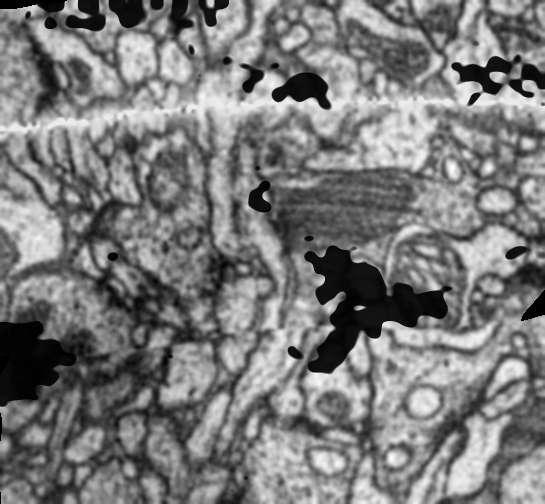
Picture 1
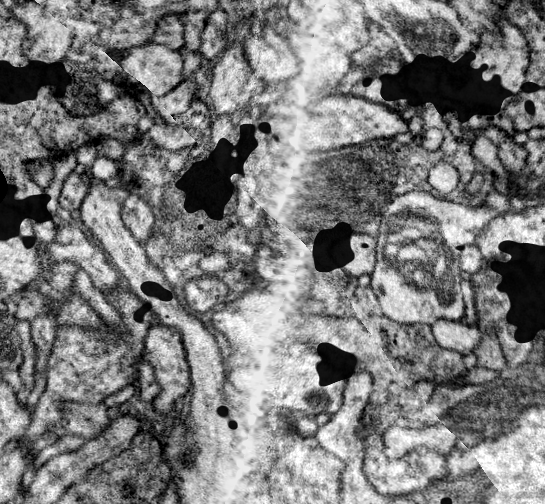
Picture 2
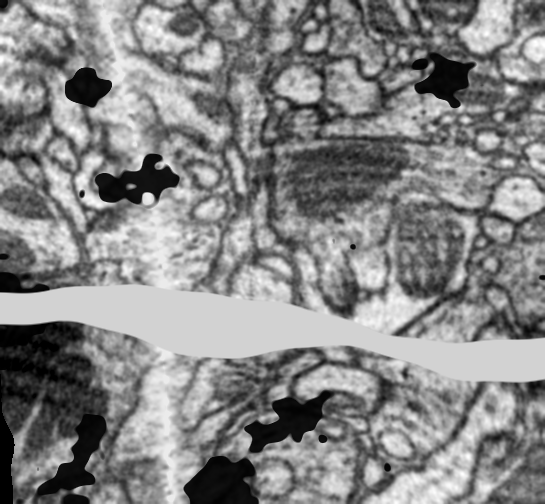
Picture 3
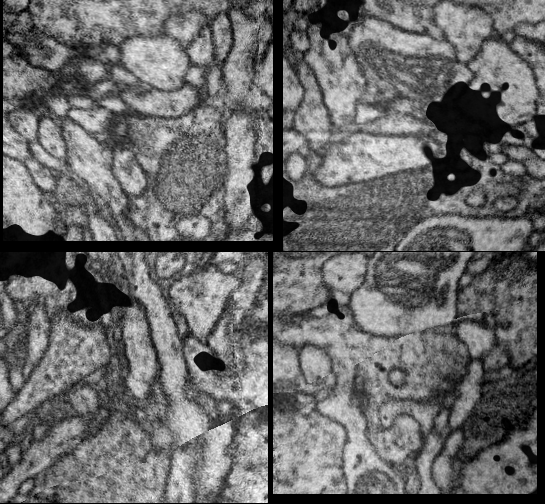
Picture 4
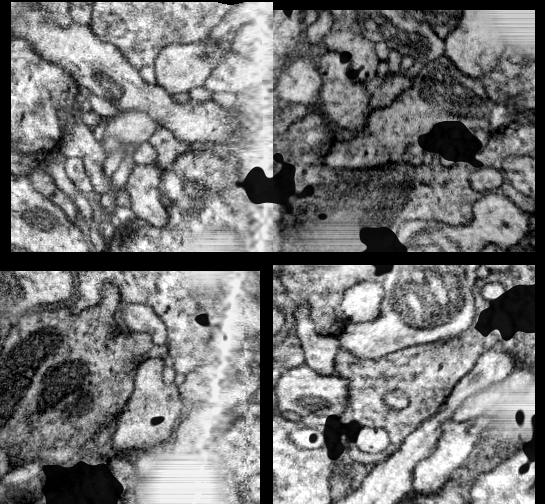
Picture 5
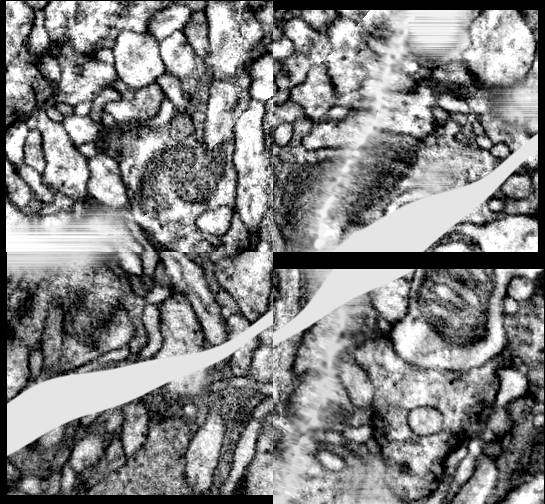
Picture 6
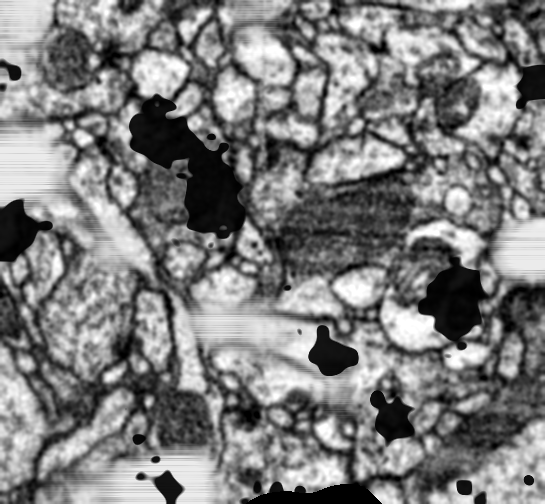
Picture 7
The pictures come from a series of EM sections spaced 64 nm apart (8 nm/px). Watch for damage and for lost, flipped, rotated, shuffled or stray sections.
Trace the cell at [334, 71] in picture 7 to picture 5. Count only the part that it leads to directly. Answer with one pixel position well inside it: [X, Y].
[346, 36]

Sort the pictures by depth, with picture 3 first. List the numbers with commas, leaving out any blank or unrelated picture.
3, 5, 1, 6, 4, 2, 7

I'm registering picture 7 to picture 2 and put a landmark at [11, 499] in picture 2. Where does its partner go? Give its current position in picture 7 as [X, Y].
[17, 480]

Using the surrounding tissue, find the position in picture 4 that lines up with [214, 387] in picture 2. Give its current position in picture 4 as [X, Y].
[173, 366]

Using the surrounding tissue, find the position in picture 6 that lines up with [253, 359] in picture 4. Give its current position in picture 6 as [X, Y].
[297, 382]

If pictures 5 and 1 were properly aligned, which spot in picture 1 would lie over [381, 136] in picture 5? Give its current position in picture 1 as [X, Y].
[378, 145]

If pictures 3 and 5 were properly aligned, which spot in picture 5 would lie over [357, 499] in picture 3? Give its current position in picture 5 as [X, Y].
[332, 501]

